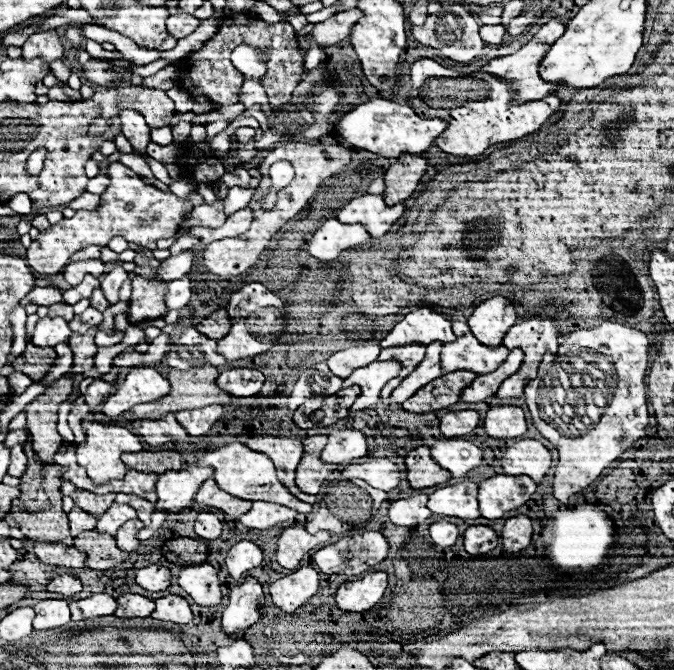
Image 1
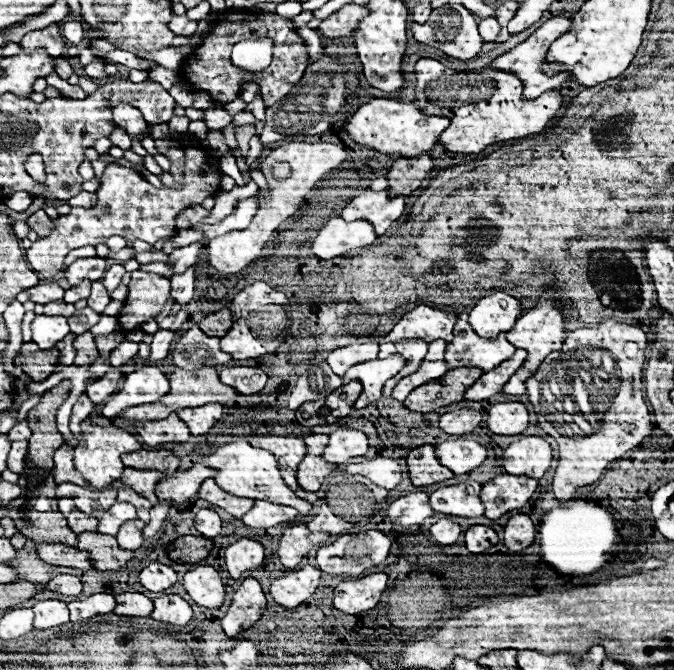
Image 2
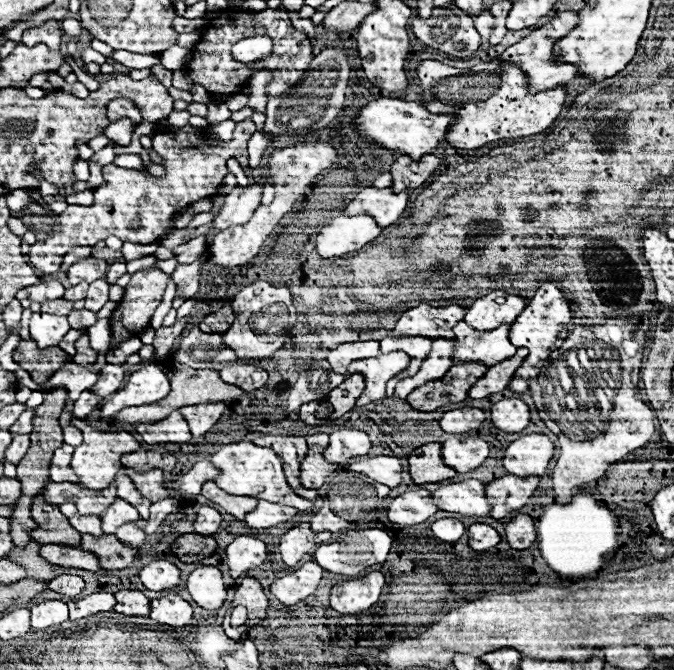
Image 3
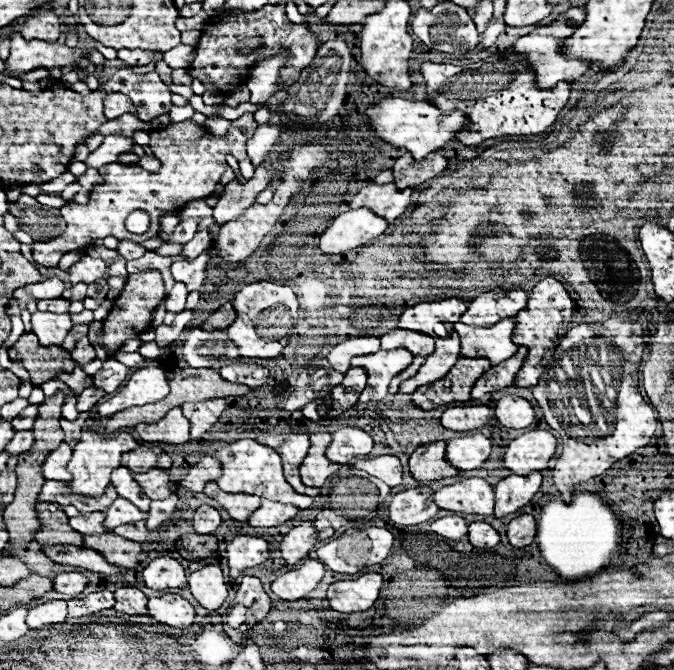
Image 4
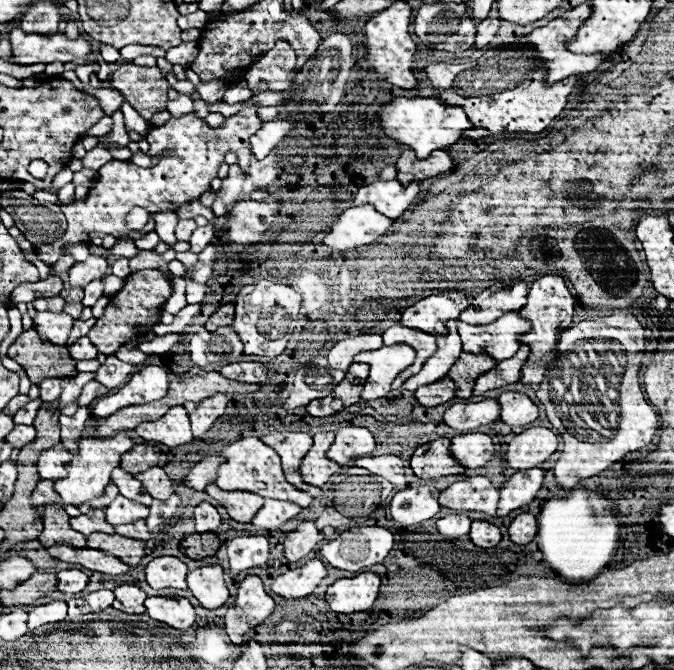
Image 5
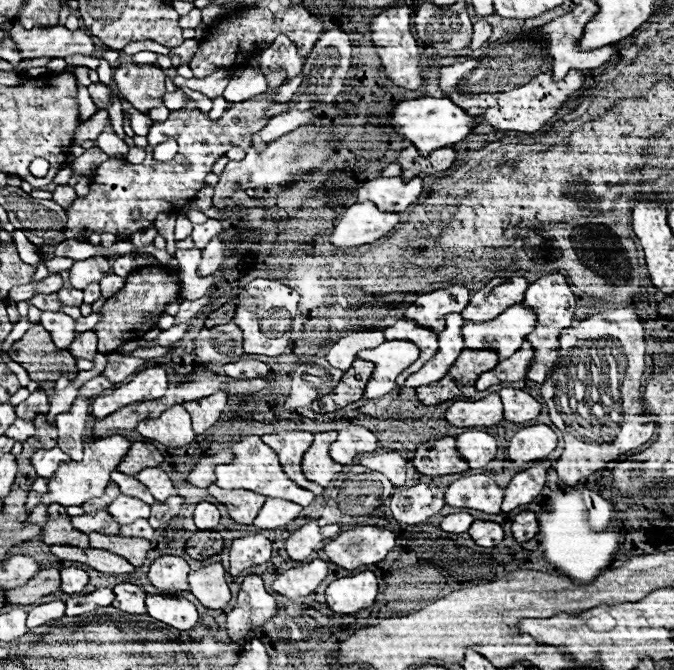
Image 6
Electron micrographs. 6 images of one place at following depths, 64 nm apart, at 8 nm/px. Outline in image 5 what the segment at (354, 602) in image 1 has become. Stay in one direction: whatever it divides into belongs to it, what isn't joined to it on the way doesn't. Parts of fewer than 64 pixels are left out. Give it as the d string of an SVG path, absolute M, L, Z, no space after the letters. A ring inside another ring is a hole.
M362 572L356 578L340 578L328 586L326 600L330 608L338 614L366 612L372 608L380 588L380 576L372 572Z

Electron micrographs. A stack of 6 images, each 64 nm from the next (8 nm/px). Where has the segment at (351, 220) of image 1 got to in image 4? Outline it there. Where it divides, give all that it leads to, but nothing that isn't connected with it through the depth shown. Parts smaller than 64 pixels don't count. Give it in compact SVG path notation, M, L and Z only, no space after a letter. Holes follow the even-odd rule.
M372 182L366 188L362 188L358 194L354 194L354 198L350 202L350 210L368 208L376 216L382 216L388 224L392 224L410 206L412 192L414 192L412 188L396 190L396 186L392 182L382 184L382 186Z

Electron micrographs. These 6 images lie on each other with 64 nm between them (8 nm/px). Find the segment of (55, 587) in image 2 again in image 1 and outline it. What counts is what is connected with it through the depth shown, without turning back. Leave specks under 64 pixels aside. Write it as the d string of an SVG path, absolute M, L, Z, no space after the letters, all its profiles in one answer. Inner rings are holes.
M60 574L48 582L48 592L58 592L58 594L64 594L66 598L78 594L80 590L82 590L80 580L70 574Z

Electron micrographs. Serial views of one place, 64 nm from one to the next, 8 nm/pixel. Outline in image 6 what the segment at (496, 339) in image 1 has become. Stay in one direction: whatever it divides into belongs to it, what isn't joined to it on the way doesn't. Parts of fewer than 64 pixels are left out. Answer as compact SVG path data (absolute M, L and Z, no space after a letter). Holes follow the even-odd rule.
M514 276L510 280L492 280L480 292L476 292L470 304L462 310L462 318L470 322L488 322L494 316L500 316L506 308L520 304L524 300L528 284L524 278Z

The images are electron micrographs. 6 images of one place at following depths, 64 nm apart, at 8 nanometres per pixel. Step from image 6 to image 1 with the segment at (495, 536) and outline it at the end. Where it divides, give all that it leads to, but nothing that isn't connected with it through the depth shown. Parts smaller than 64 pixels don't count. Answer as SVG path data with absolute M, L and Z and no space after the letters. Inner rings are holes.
M470 526L464 532L464 548L470 556L484 556L498 546L498 534L490 526Z

